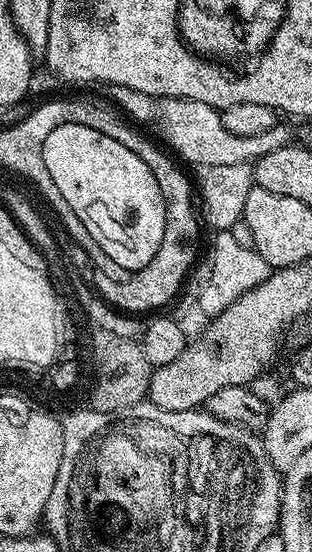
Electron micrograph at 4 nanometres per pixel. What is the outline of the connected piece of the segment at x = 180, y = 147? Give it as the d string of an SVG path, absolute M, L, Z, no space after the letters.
M164 96L157 104L157 120L158 123L163 123L163 132L171 143L170 151L180 161L188 160L191 164L200 164L200 169L203 170L213 166L251 164L265 154L269 154L269 150L277 150L292 143L293 136L283 122L276 122L273 130L268 130L257 138L240 138L238 134L229 134L229 130L225 130L225 124L221 122L219 114L220 109L205 106L205 102L197 102L189 98Z

